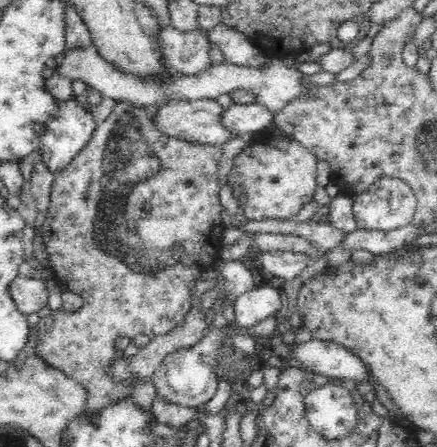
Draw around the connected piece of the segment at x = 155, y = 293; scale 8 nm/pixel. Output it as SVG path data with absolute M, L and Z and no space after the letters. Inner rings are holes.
M129 101L116 102L114 110L103 123L98 125L92 138L84 151L66 168L63 172L57 173L53 180L49 205L45 213L45 220L40 228L43 236L42 246L48 252L48 266L54 274L54 278L67 290L75 292L84 299L84 305L77 312L68 313L62 310L46 311L42 313L38 322L38 334L35 356L41 358L50 367L68 375L70 379L80 381L88 389L88 406L85 416L90 418L94 412L104 410L112 404L118 404L126 398L132 398L133 388L122 379L116 379L112 375L112 366L117 356L115 348L116 340L119 337L133 339L138 335L146 335L151 339L168 334L175 326L178 326L188 312L193 308L192 294L196 282L211 274L211 271L221 263L222 232L224 232L224 218L222 214L226 208L220 202L220 185L217 178L219 161L224 148L220 145L202 144L195 141L185 141L161 133L156 129L156 124L142 107L136 107Z

